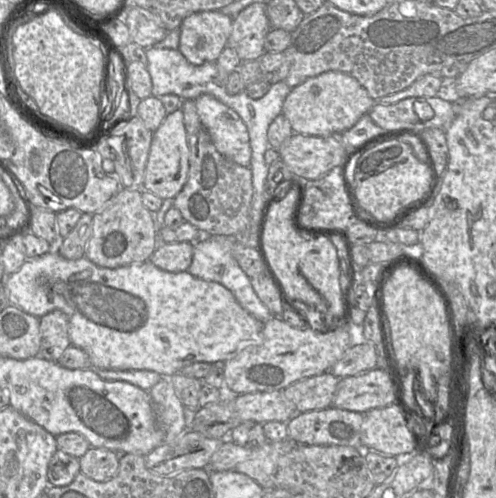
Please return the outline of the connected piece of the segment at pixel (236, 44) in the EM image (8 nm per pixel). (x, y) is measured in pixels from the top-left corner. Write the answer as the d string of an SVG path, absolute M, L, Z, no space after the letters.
M266 2L253 3L233 18L228 46L236 50L242 62L257 60L266 52L264 39L270 30Z

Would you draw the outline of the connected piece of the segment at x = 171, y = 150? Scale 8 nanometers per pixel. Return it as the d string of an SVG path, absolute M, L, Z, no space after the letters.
M180 109L166 115L160 126L152 133L152 140L141 190L147 190L157 197L174 199L185 185L189 172L189 148Z

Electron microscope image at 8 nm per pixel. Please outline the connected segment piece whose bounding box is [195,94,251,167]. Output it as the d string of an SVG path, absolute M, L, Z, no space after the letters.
M209 94L197 97L195 105L199 119L218 152L240 166L249 167L249 134L239 115Z

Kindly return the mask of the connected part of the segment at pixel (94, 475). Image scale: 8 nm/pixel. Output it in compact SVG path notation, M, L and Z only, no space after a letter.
M90 447L79 458L80 472L86 477L105 482L112 479L118 472L119 460L112 450Z

